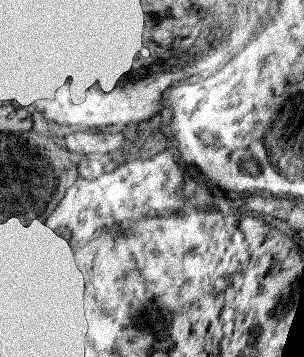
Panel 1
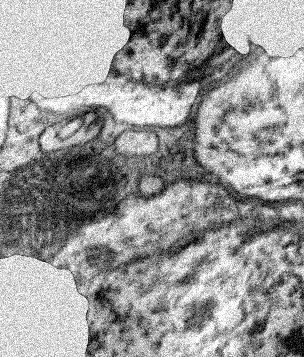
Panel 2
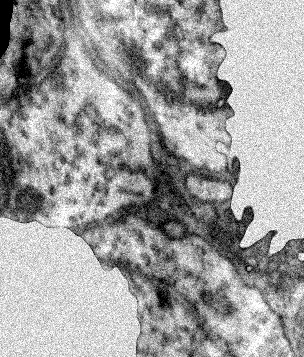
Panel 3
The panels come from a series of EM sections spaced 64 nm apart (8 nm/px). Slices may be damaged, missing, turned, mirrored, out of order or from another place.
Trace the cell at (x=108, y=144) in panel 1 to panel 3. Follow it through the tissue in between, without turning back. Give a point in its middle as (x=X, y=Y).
(x=205, y=189)

